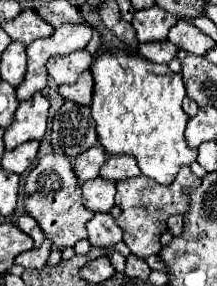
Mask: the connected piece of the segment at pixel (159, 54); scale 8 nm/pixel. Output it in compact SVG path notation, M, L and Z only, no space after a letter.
M166 41L166 43L144 43L138 47L140 55L144 55L146 59L154 61L154 63L170 63L172 59L176 59L178 55L178 47L174 47L174 43Z

